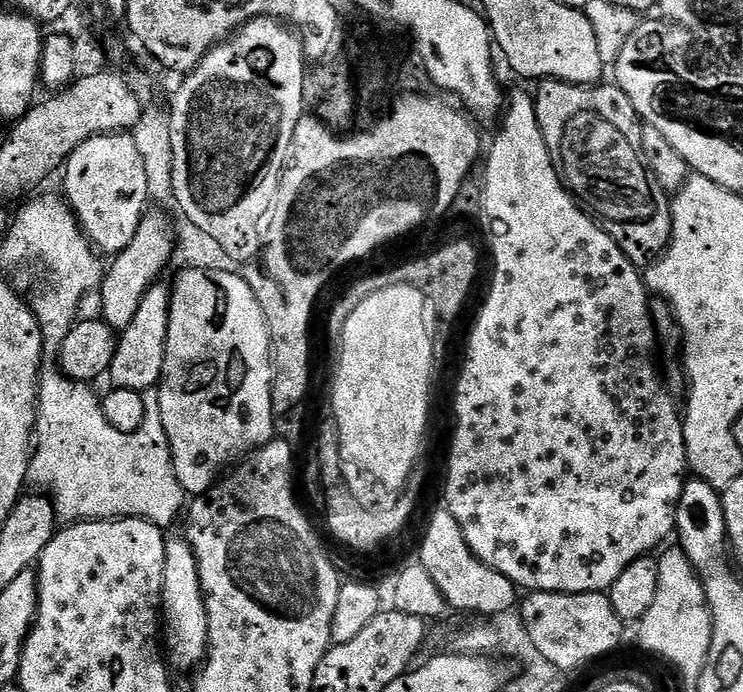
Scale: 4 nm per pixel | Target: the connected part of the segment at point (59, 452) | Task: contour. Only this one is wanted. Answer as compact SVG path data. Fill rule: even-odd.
M59 370L41 371L36 431L32 460L28 464L27 483L31 487L33 484L36 487L33 489L50 497L57 517L64 522L131 518L149 520L159 528L171 529L171 524L176 519L179 521L185 511L186 493L174 474L172 451L159 411L149 410L137 432L122 434L122 430L114 430L114 426L106 422L100 409L101 397L95 396L91 390L87 383L74 381Z

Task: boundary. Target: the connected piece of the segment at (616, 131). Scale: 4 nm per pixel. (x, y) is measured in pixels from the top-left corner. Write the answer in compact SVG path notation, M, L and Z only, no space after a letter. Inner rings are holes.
M541 80L535 89L534 96L537 101L536 114L544 118L541 119L540 129L542 130L542 138L546 138L546 146L550 150L550 158L554 162L554 170L560 176L560 181L564 184L564 189L572 195L573 200L579 204L580 209L588 216L592 217L601 228L606 230L606 234L610 234L610 238L614 238L614 242L618 242L618 246L622 250L622 254L626 254L626 258L630 258L630 262L637 268L647 269L649 264L660 259L664 252L668 249L668 243L672 240L672 206L670 203L669 193L664 191L664 187L656 181L655 176L648 171L648 163L644 161L642 154L642 138L645 125L642 123L640 116L634 110L634 102L630 102L630 98L619 86L612 82L601 82L598 84L567 84L561 80ZM546 104L552 105L554 115L561 115L560 120L547 120L550 112Z

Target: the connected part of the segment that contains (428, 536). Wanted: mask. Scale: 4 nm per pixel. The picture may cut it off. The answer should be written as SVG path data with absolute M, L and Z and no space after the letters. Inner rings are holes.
M446 510L436 512L428 520L424 541L420 544L419 564L434 578L434 586L442 590L444 603L449 609L478 614L502 614L517 605L518 589L504 574L498 573L481 562L466 546L462 538L462 526L454 522L454 514Z

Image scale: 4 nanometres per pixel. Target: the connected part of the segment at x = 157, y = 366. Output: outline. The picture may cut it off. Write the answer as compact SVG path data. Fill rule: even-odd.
M157 282L146 290L142 302L138 302L138 312L134 314L134 322L126 326L116 341L116 352L113 362L108 368L107 379L115 387L147 393L147 388L155 389L160 383L160 375L164 369L166 354L166 338L168 337L168 310L172 294L169 285Z

